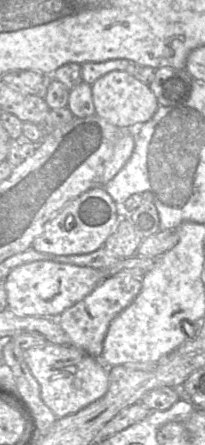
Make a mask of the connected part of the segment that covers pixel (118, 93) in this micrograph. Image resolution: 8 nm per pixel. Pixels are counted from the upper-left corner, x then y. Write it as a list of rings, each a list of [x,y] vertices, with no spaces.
[[[111,71],[92,85],[95,114],[120,129],[139,129],[156,113],[159,104],[149,86],[143,84],[127,71]]]

